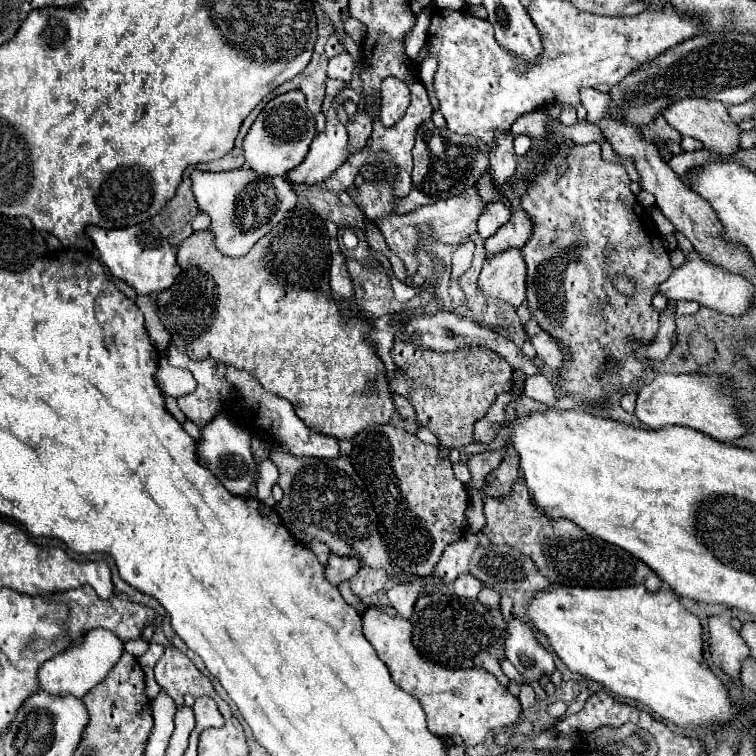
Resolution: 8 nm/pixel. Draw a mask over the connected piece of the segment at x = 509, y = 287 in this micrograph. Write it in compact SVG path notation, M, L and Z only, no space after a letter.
M518 247L490 255L484 261L478 287L486 297L498 297L518 307L526 299L526 267Z

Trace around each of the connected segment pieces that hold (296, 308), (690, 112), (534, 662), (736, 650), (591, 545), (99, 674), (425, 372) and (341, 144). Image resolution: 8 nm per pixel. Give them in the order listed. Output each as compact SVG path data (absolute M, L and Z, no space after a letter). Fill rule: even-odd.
M296 205L288 217L284 221L280 221L268 235L264 235L252 249L248 255L244 257L228 257L222 255L220 251L216 251L214 239L212 239L212 231L196 231L192 237L188 237L184 243L180 243L178 247L178 263L182 267L182 273L176 277L174 285L166 291L162 291L158 295L158 315L164 323L164 327L170 331L172 335L172 345L178 347L180 351L188 353L192 359L216 359L224 365L232 365L236 369L246 369L250 371L250 375L254 375L262 387L266 391L272 391L284 399L288 399L294 409L296 415L314 431L324 433L324 435L332 435L336 439L352 439L356 433L364 431L368 425L372 423L388 423L390 417L396 413L396 405L392 401L388 383L386 383L386 375L384 375L384 363L382 359L376 355L376 351L372 351L372 345L368 343L368 339L364 339L364 331L368 331L368 327L372 327L372 323L368 319L364 319L364 311L358 309L340 309L338 301L334 301L330 295L330 247L328 247L328 229L326 223L320 219L320 215L316 215L312 209Z
M680 99L674 101L670 107L664 109L662 113L666 117L666 121L680 131L680 135L688 135L694 137L698 141L704 143L706 149L716 151L718 155L732 155L740 149L740 133L742 129L738 127L738 123L734 123L734 119L728 115L726 107L718 101L708 101L708 99Z
M512 619L508 623L506 657L528 683L542 675L552 675L556 669L552 655L538 643L532 627L520 619Z
M730 611L714 613L708 617L708 633L710 633L710 651L712 661L728 673L732 679L740 675L742 661L750 655L748 645L738 635L738 631L730 625Z
M522 477L514 481L508 497L484 497L484 515L486 525L482 527L482 533L494 545L502 545L502 541L506 541L510 547L530 557L536 569L540 569L540 573L554 585L628 587L640 583L648 591L658 591L662 585L662 579L656 577L646 563L632 557L628 551L584 533L570 519L548 519L546 515L542 515L534 507Z
M90 629L82 643L72 645L70 649L58 653L56 657L48 659L40 671L38 671L38 679L40 679L40 691L48 691L52 695L76 695L78 699L82 699L86 695L86 691L90 691L96 683L100 683L112 665L116 665L116 661L120 659L120 655L124 653L124 643L108 629Z
M394 339L392 359L398 369L390 381L390 389L412 403L418 423L428 427L440 445L448 449L474 443L474 423L486 415L500 393L508 393L512 387L512 367L488 347L462 347L460 351L436 353L416 347L412 339Z
M336 101L330 103L326 115L326 127L322 133L316 133L314 141L310 143L310 151L306 159L288 173L288 181L292 183L322 183L328 179L340 165L344 165L350 157L348 151L348 131L342 121L336 117L334 107Z

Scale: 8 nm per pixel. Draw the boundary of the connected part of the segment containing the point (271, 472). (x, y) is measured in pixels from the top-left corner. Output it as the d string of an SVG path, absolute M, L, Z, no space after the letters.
M266 459L260 463L260 479L258 479L258 501L262 501L268 507L274 507L276 501L272 499L272 487L278 479L278 469L276 465Z

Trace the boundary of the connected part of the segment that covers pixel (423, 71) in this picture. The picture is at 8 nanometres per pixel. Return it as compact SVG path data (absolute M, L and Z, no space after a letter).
M430 57L430 59L424 59L424 63L420 65L420 81L422 85L426 87L428 95L430 95L430 103L434 109L438 109L438 101L436 101L436 95L434 95L434 85L432 85L432 79L434 79L434 73L436 73L436 67L438 67L438 59L436 57Z

